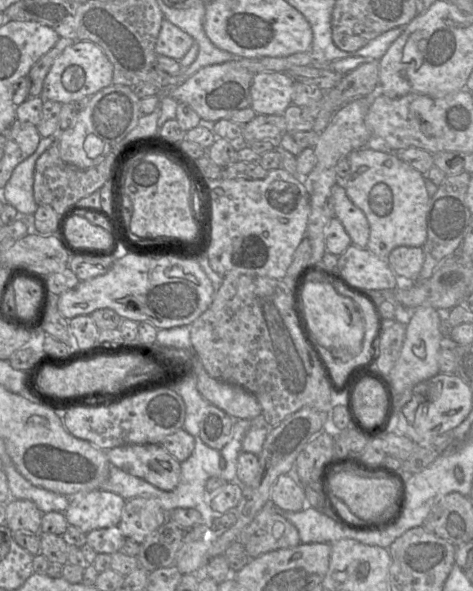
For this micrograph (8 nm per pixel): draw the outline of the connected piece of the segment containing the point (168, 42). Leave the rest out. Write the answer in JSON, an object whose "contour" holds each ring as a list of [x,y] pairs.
{"contour":[[[164,19],[156,42],[156,53],[180,61],[194,42],[189,34]]]}

